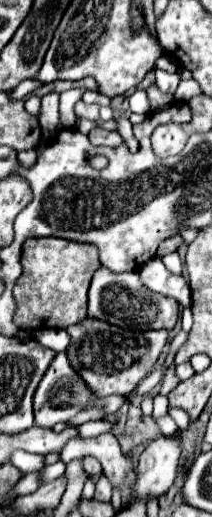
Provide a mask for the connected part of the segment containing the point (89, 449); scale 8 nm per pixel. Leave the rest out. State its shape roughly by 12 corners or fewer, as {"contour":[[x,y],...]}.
{"contour":[[112,433],[74,437],[60,451],[70,463],[84,455],[100,461],[112,485],[120,485],[132,459]]}

